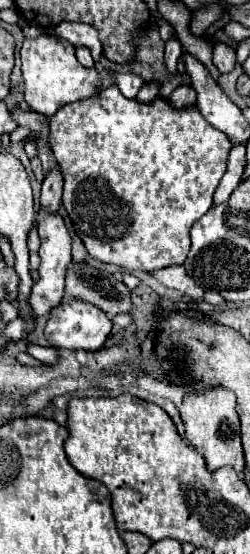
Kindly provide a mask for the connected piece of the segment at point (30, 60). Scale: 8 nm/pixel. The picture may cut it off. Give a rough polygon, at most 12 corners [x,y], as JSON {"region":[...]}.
{"region":[[54,34],[20,48],[24,98],[52,116],[98,90],[96,70]]}

